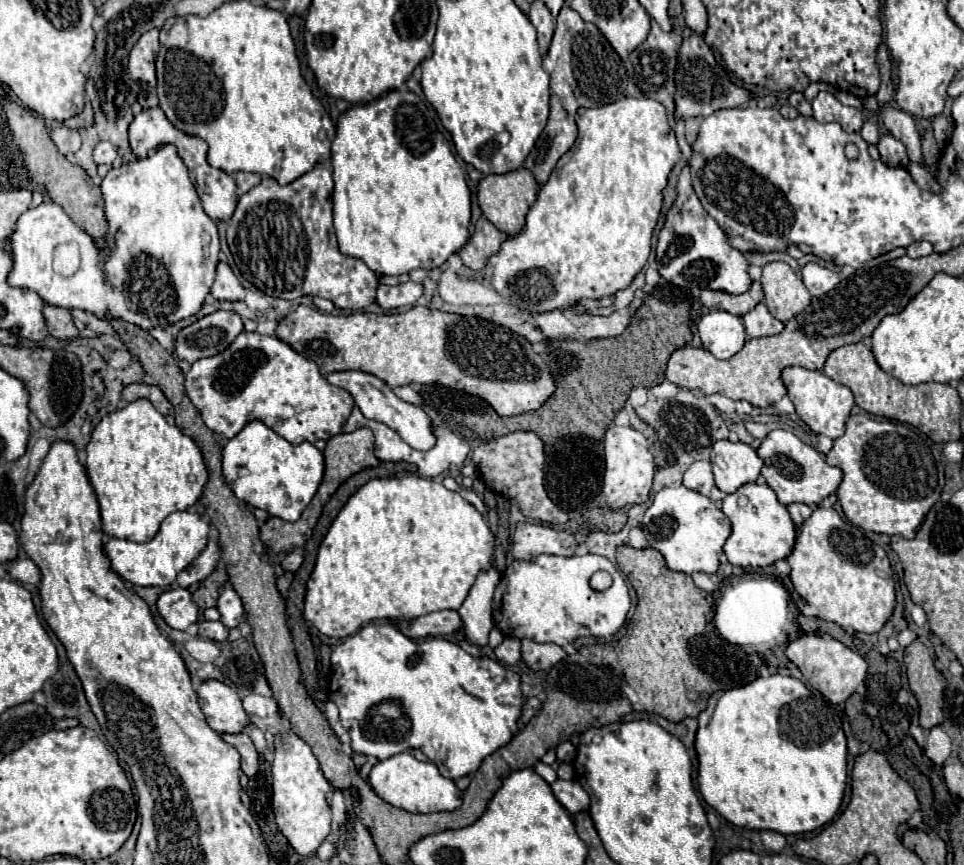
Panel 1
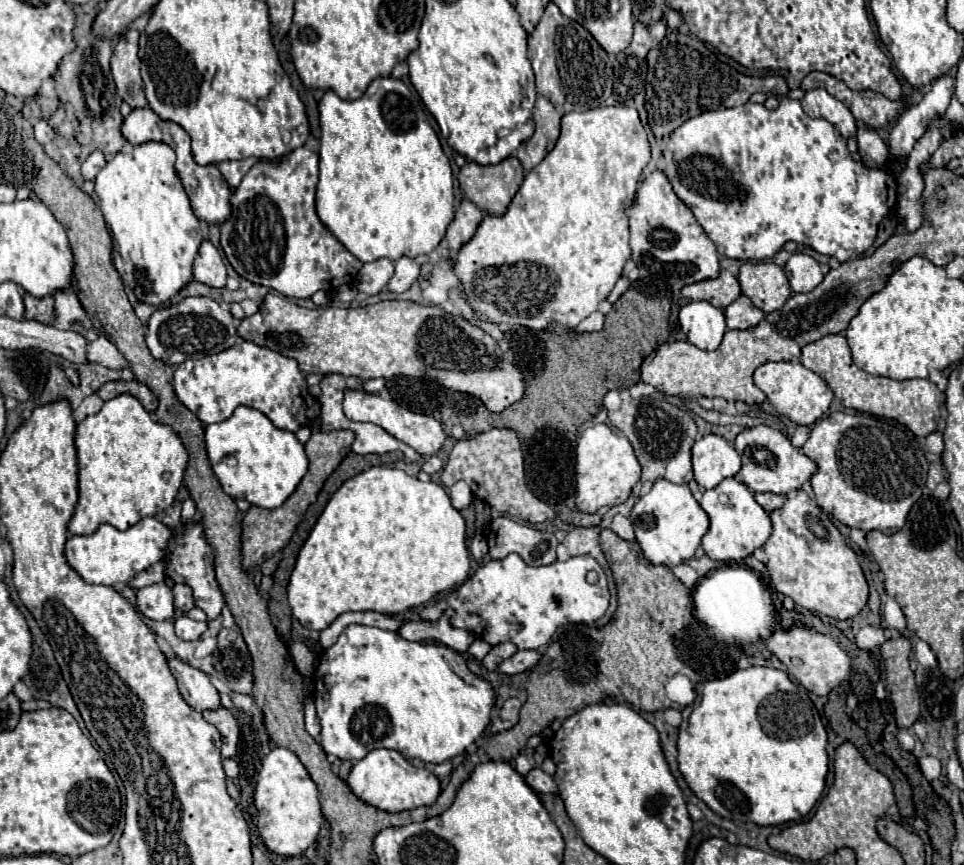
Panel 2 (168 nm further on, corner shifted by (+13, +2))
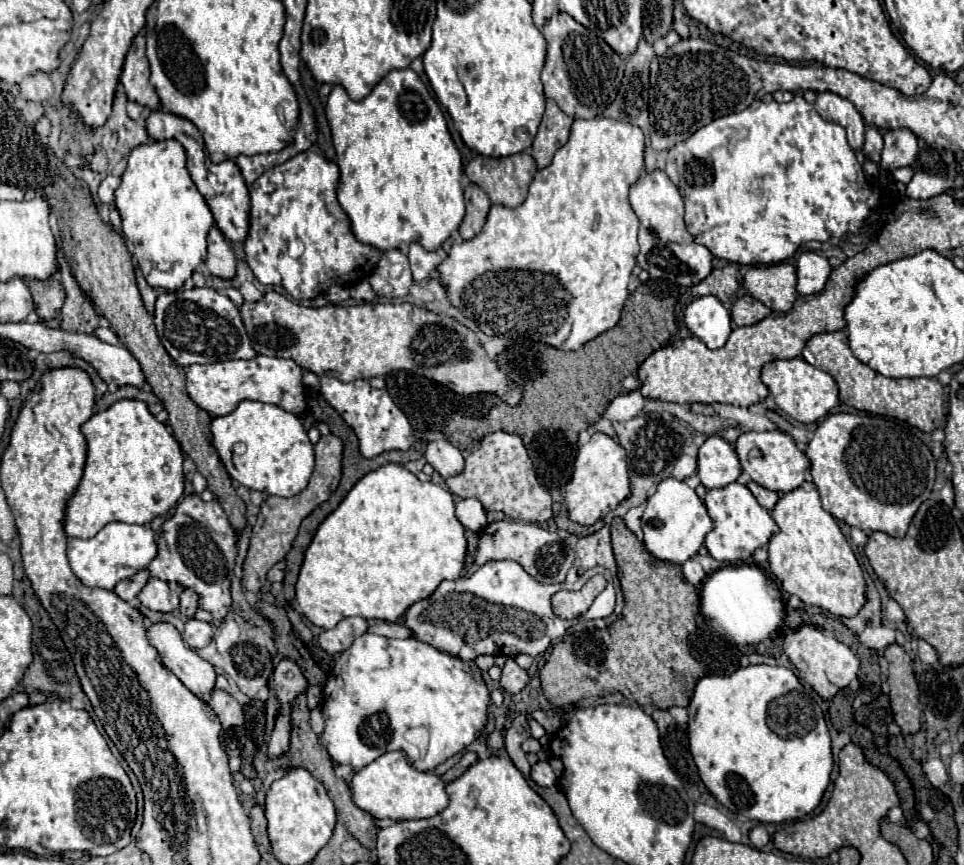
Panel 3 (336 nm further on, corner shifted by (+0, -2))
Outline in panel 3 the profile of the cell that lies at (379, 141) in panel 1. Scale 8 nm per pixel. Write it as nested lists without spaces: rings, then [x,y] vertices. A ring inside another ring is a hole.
[[[411,67],[393,69],[363,101],[353,101],[341,85],[333,85],[325,113],[341,171],[339,203],[351,219],[357,239],[383,251],[397,249],[411,241],[419,241],[425,249],[441,247],[443,241],[459,227],[459,221],[463,221],[463,165],[449,135],[445,115],[419,75]]]

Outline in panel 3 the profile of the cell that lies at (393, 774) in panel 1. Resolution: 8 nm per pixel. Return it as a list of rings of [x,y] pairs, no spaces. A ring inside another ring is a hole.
[[[391,751],[355,773],[351,781],[353,801],[375,819],[427,819],[449,805],[445,783],[431,771],[417,771],[409,765],[403,751]]]

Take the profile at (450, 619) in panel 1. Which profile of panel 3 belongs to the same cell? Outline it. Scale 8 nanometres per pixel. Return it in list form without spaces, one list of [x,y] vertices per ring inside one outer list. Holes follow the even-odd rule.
[[[347,617],[339,621],[333,629],[325,629],[319,635],[319,647],[329,655],[337,655],[351,647],[351,643],[367,631],[367,621],[363,617]]]

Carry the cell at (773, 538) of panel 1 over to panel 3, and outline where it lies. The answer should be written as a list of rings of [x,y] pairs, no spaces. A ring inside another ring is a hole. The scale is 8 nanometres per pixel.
[[[729,483],[727,487],[721,489],[709,489],[703,503],[707,507],[709,517],[713,519],[713,529],[705,537],[705,547],[709,555],[721,563],[735,563],[749,559],[753,551],[767,545],[775,529],[779,529],[771,519],[769,511],[763,509],[755,501],[751,491],[741,483]]]

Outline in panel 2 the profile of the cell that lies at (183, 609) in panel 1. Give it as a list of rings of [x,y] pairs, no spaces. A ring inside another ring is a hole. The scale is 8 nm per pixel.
[[[166,583],[142,587],[136,591],[136,597],[138,597],[136,605],[140,613],[146,615],[148,619],[154,619],[154,621],[174,619],[174,613],[176,613],[174,595]]]

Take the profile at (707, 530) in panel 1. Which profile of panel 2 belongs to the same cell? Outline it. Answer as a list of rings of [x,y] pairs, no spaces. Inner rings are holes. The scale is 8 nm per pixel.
[[[658,479],[650,493],[636,501],[630,513],[630,521],[634,525],[636,541],[640,543],[644,557],[650,563],[660,563],[666,567],[690,561],[700,547],[702,537],[710,529],[710,519],[694,499],[688,485],[674,485],[666,479]]]

